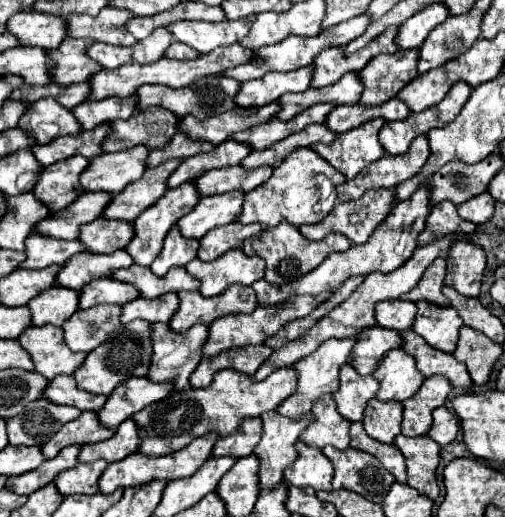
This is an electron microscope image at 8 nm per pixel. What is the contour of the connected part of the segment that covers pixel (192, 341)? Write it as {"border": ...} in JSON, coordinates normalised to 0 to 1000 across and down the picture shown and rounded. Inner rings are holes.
{"border":[[[305,627],[301,631],[301,704],[297,704],[297,720],[293,731],[305,739],[325,739],[325,735],[341,735],[349,754],[360,754],[372,747],[372,731],[376,723],[388,716],[388,708],[400,696],[400,665],[408,662],[412,650],[412,631],[408,627],[384,627],[380,642],[356,646],[337,638],[333,627]]]}

